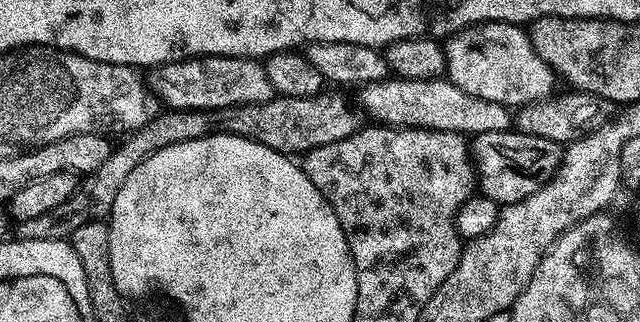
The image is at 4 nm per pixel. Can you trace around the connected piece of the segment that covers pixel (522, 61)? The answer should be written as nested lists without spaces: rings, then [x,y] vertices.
[[[482,21],[478,25],[470,25],[458,33],[450,34],[448,38],[448,60],[444,70],[445,76],[460,91],[468,95],[476,95],[480,99],[488,99],[492,103],[500,103],[507,107],[531,105],[534,101],[545,101],[555,92],[556,78],[554,73],[536,55],[530,42],[530,34],[521,24],[508,21]]]

